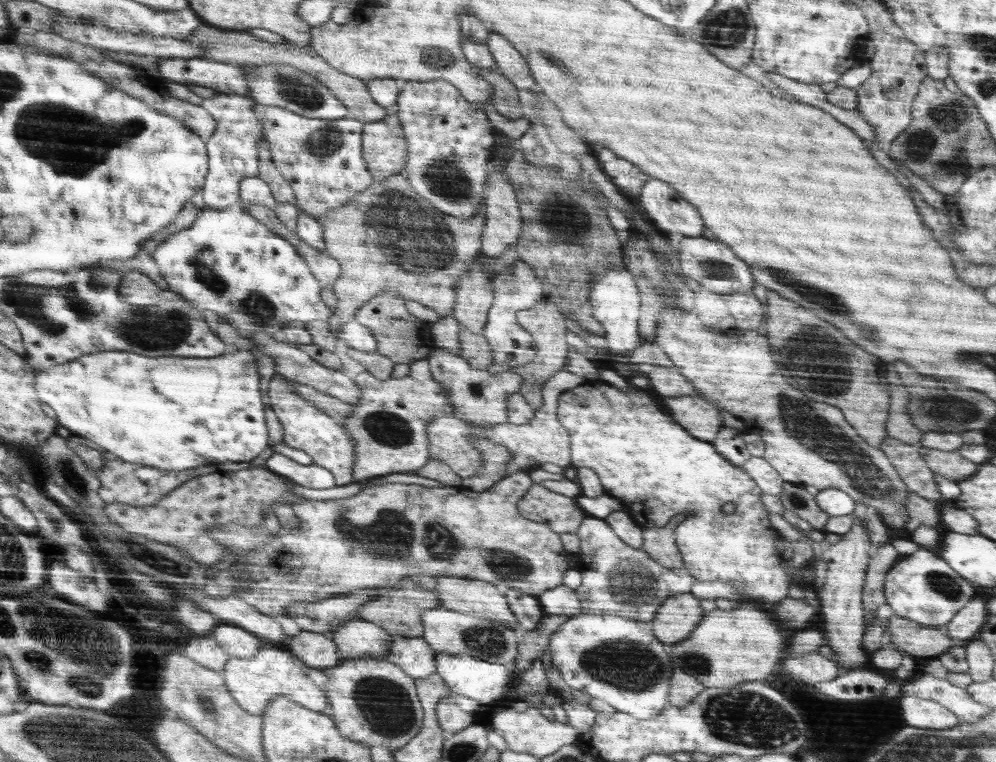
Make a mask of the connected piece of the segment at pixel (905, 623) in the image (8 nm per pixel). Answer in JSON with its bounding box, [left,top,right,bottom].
[884,616,956,658]

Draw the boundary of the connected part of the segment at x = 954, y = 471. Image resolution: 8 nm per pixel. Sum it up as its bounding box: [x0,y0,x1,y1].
[919,447,979,481]

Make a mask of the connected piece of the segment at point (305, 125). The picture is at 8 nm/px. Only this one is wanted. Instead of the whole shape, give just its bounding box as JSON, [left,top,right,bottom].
[254,103,374,219]

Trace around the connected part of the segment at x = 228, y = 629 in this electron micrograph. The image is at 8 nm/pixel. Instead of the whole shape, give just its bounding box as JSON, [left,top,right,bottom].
[214,624,265,658]

